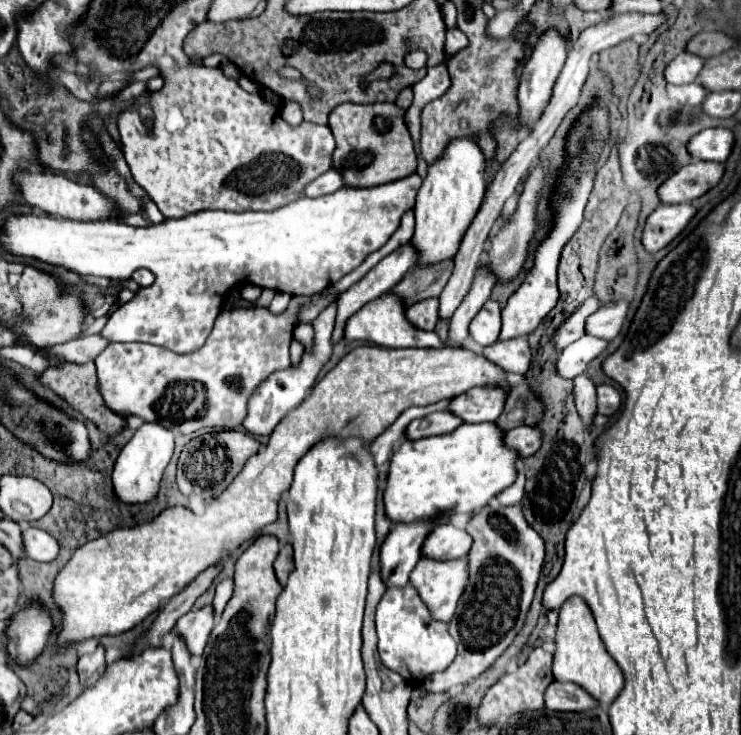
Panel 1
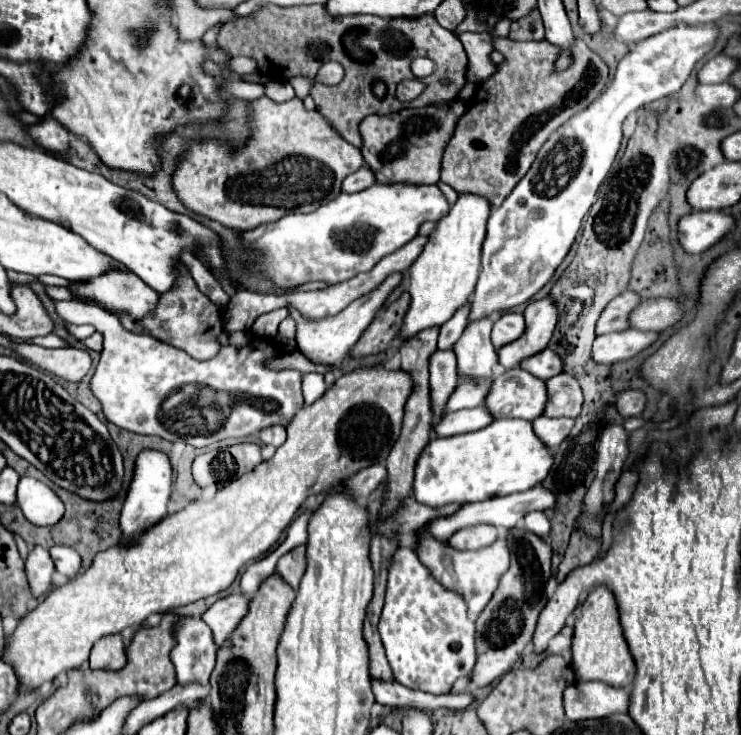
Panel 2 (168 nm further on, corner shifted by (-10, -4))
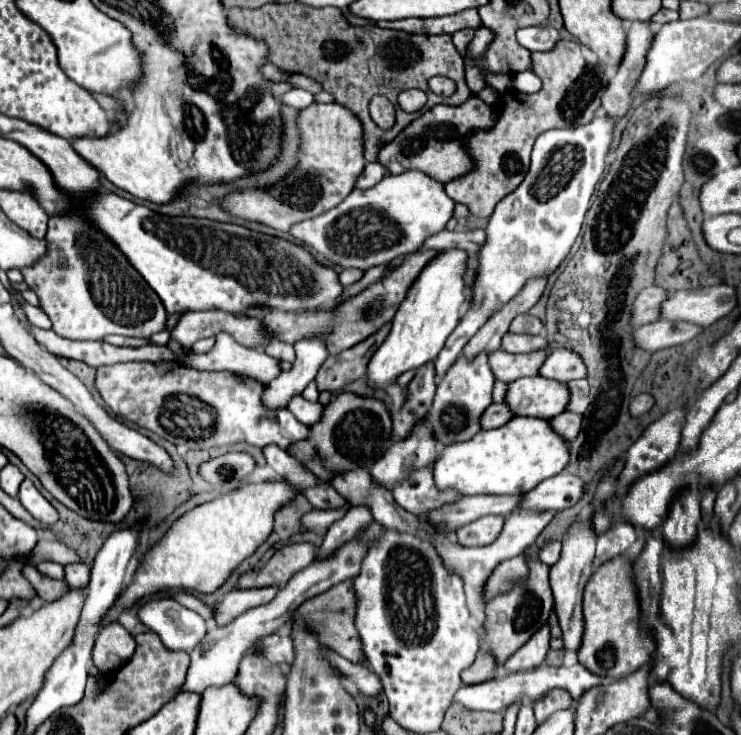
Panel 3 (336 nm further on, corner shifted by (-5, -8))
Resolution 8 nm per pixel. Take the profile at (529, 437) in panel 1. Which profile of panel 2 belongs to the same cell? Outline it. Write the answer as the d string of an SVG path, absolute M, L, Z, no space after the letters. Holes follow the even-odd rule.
M540 416L532 422L532 426L534 426L534 432L538 434L538 438L542 438L542 442L546 442L546 446L550 446L550 450L554 450L570 434L574 420Z

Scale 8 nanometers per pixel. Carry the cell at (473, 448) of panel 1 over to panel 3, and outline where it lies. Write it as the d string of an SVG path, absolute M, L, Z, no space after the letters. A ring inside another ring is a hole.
M515 416L505 426L481 430L467 442L445 446L441 458L435 462L435 484L443 488L457 488L465 496L473 494L521 494L533 490L545 478L559 474L569 462L569 446L557 434L549 420Z

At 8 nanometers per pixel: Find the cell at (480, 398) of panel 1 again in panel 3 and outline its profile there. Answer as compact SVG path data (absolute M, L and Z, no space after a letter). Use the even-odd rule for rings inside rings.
M543 376L519 378L509 384L505 402L517 416L537 416L551 420L567 410L569 388L565 382L547 380ZM561 388L563 388L563 408L561 408Z

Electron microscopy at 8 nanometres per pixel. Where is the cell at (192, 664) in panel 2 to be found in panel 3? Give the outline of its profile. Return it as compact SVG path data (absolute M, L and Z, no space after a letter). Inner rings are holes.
M171 598L141 604L137 618L141 624L157 632L169 650L195 648L207 634L207 622L197 612Z

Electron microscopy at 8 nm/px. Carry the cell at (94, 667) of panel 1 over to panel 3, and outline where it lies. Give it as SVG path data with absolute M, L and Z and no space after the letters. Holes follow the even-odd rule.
M109 622L101 628L95 646L93 646L93 662L103 674L115 674L129 662L135 650L133 636L119 624Z

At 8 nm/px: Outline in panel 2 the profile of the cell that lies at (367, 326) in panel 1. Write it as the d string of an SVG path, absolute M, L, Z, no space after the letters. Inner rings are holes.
M436 350L430 356L430 396L434 410L434 424L440 420L444 404L458 384L458 370L454 350Z

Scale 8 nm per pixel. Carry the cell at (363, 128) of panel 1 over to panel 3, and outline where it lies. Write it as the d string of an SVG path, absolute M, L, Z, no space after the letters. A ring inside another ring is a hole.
M477 96L469 98L461 106L433 106L413 120L391 144L381 146L379 162L387 166L389 174L401 174L417 168L439 182L451 182L475 166L471 154L467 154L465 138L473 134L473 130L489 130L493 122L497 122L497 110L485 106Z

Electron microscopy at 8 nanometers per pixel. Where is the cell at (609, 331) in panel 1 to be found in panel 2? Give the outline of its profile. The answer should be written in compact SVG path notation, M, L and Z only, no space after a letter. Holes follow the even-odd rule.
M650 298L650 300L642 300L640 306L636 306L630 312L628 322L630 322L630 328L660 332L676 324L680 316L682 312L674 298Z

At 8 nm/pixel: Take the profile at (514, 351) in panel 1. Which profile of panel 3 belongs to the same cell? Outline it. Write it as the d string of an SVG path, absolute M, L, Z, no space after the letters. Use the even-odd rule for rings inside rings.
M557 348L547 356L539 374L559 382L569 382L574 379L585 378L587 370L585 370L585 362L581 362L581 356L577 352Z

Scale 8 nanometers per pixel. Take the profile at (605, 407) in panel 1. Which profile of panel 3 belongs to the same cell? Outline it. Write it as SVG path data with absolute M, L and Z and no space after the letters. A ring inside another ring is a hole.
M639 394L639 396L635 396L631 406L629 406L631 416L641 416L641 414L649 412L653 408L653 404L655 404L655 400L653 400L651 394Z

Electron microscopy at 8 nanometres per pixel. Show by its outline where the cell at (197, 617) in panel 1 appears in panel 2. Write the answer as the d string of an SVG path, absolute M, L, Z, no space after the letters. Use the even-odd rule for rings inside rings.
M234 592L226 598L216 600L202 614L202 620L210 626L210 630L214 634L214 644L216 646L222 646L228 640L228 636L232 634L236 624L242 620L246 610L248 610L248 598L242 596L240 592Z

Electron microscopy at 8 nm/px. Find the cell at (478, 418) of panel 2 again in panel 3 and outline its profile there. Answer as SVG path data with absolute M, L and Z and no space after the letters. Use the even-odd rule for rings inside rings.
M491 404L481 416L481 424L483 424L483 430L491 430L507 424L511 418L513 418L513 412L507 404Z

